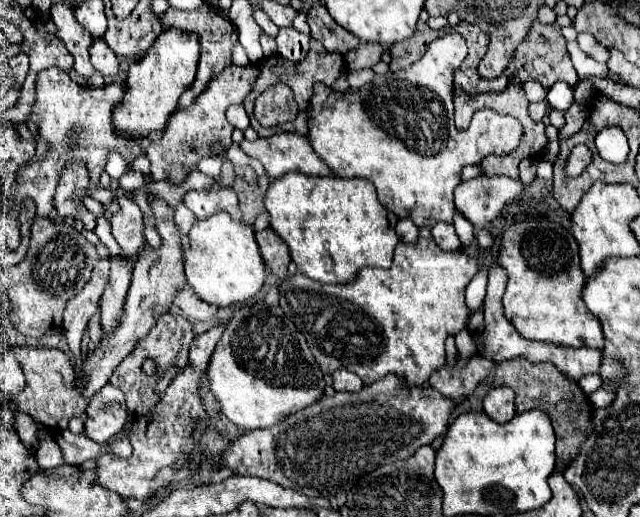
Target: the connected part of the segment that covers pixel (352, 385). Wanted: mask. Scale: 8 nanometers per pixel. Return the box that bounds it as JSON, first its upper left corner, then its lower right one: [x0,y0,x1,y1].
[332,369,362,391]

